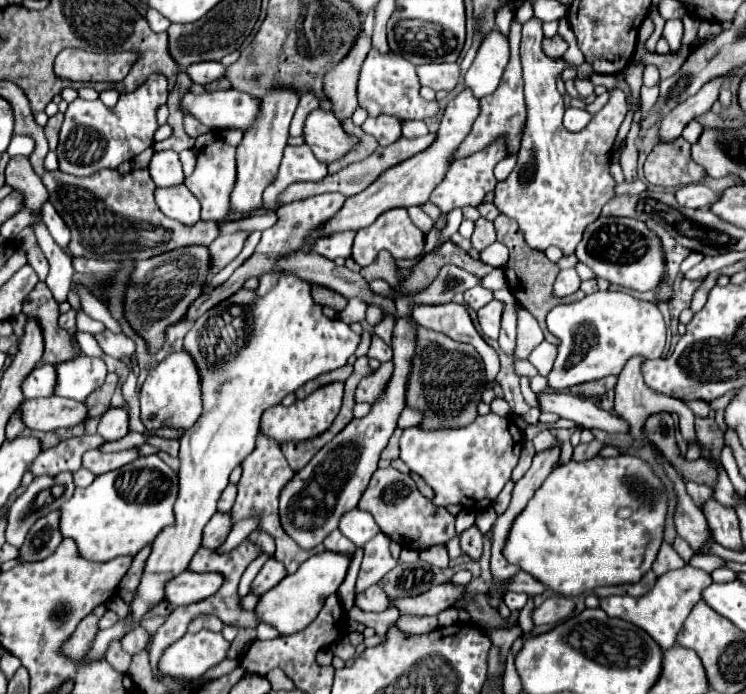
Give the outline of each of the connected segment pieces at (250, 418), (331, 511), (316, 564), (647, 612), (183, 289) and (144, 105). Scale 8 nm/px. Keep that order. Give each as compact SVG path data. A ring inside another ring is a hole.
M279 273L263 275L261 281L259 281L259 289L257 291L241 289L231 299L223 301L220 307L206 312L195 321L193 327L184 338L183 348L187 349L195 357L195 361L199 365L199 371L201 371L203 415L199 417L199 421L191 429L187 429L183 433L183 437L179 441L181 443L181 449L179 449L181 467L179 467L179 497L175 501L175 525L163 529L163 533L159 533L159 537L153 541L153 551L151 551L151 555L149 555L149 559L145 563L145 571L143 571L141 583L137 587L137 595L135 595L135 599L131 603L133 621L129 623L127 619L123 619L123 621L117 621L115 627L99 631L97 639L93 643L93 649L87 653L85 659L89 659L89 657L93 657L93 659L99 657L101 659L113 639L121 639L127 627L135 627L141 621L141 617L151 607L155 607L157 603L163 601L165 583L171 577L187 571L187 565L189 565L191 557L195 555L195 551L201 545L203 527L209 523L209 519L217 511L217 501L219 501L223 489L229 483L229 473L233 471L233 467L237 467L255 449L255 437L257 437L257 431L259 431L259 421L261 421L263 411L273 407L273 405L277 405L277 403L281 403L285 395L297 391L307 381L347 365L347 359L355 353L357 345L359 345L359 335L353 333L349 329L349 325L333 321L333 319L327 319L321 313L321 305L313 303L313 299L311 299L311 285L307 281L301 281L297 277L283 277ZM229 305L240 305L243 306L243 309L246 309L247 330L245 336L247 337L247 342L245 345L247 346L239 349L234 356L224 359L213 367L213 364L208 361L207 355L200 349L199 336L208 319L217 315L222 309L227 309Z
M411 315L399 317L393 329L393 375L379 399L371 405L371 411L363 419L353 419L333 441L329 441L281 491L281 525L287 535L303 549L317 547L333 529L337 529L343 513L357 507L363 491L369 485L371 475L377 469L379 455L385 449L389 437L397 427L397 419L405 409L407 377L411 371L411 361L415 357L417 333Z
M323 551L309 557L293 575L287 575L279 585L263 593L255 609L259 613L259 619L265 623L271 623L281 635L299 633L305 625L309 625L319 615L325 599L339 589L339 585L347 575L349 565L351 565L351 557L341 553Z
M685 565L683 569L667 571L665 575L661 575L657 579L655 587L639 599L635 599L635 597L617 597L617 595L603 597L603 599L599 599L599 607L609 617L619 617L623 621L631 621L633 625L639 625L639 629L649 633L661 645L661 649L669 649L669 647L675 645L675 637L677 637L679 629L683 627L683 621L687 619L691 609L701 599L701 591L711 583L713 583L713 579L711 579L709 573L705 573L701 569L695 569L691 565Z
M189 245L183 249L175 249L171 253L161 253L149 259L135 261L135 271L127 281L125 289L125 319L131 329L145 339L149 353L157 353L165 343L165 331L171 325L177 325L185 319L185 313L199 297L207 283L211 255L203 245Z
M151 73L151 77L147 77L147 81L139 85L139 89L121 93L115 109L107 109L99 99L87 101L77 97L73 103L69 103L65 121L59 131L59 171L87 177L101 169L117 169L123 161L131 161L135 155L149 149L159 127L157 109L167 103L167 95L167 77L163 77L163 73Z

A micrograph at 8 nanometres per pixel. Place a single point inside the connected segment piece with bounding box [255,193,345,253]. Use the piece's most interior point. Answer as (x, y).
(297, 219)

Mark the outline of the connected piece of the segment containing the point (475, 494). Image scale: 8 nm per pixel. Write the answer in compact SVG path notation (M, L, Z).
M489 413L459 429L403 429L399 457L435 491L435 505L453 503L467 509L485 509L497 499L505 483L511 479L511 471L515 469L521 453L521 441L523 433L511 419Z

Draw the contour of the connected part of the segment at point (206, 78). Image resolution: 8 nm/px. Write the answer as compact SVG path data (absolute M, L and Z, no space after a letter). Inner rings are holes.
M205 61L205 63L193 63L187 67L187 73L191 75L191 79L195 83L211 83L215 79L221 79L225 77L225 67L217 61Z

